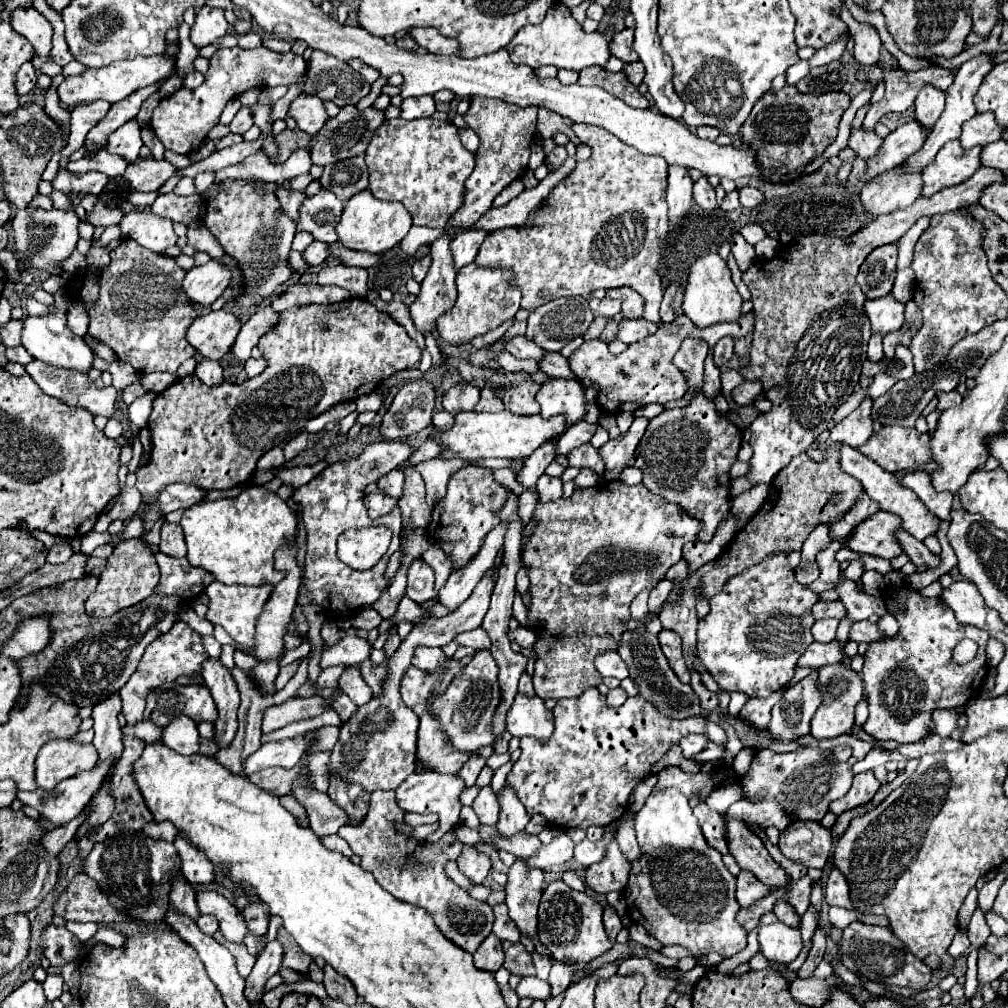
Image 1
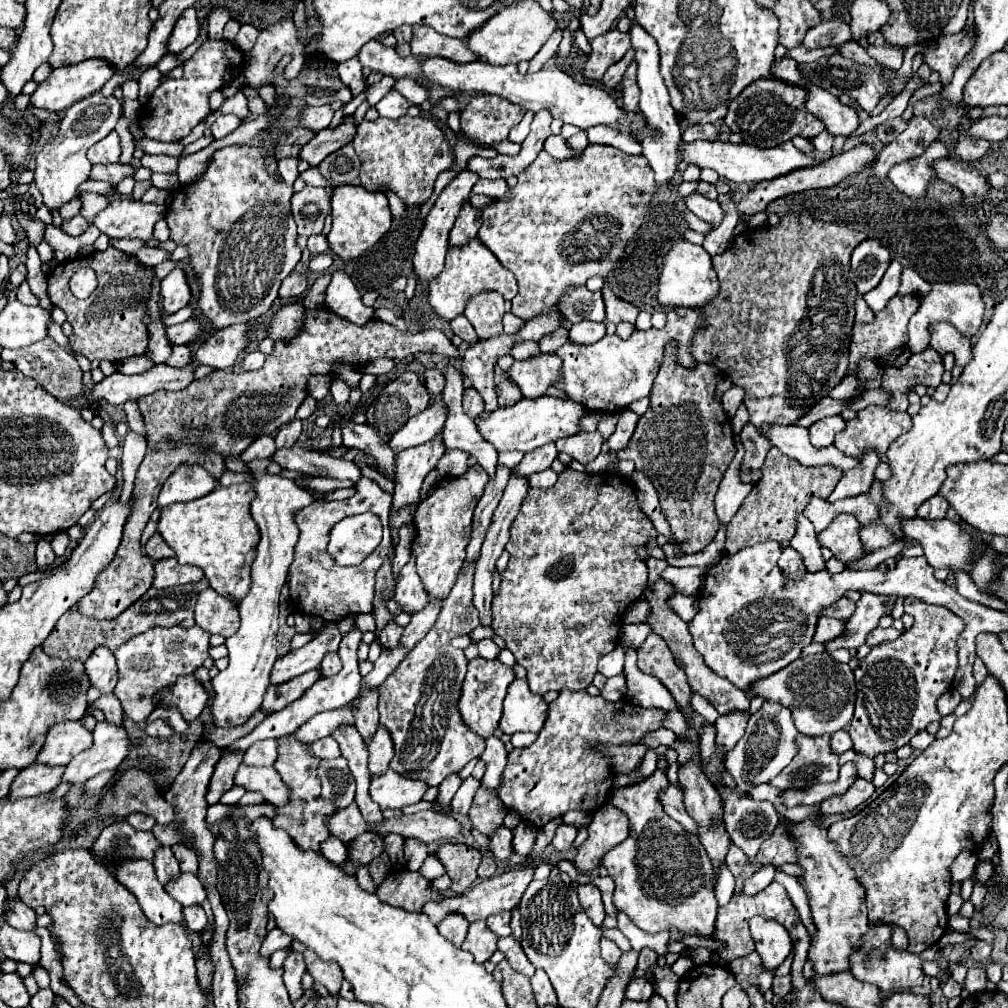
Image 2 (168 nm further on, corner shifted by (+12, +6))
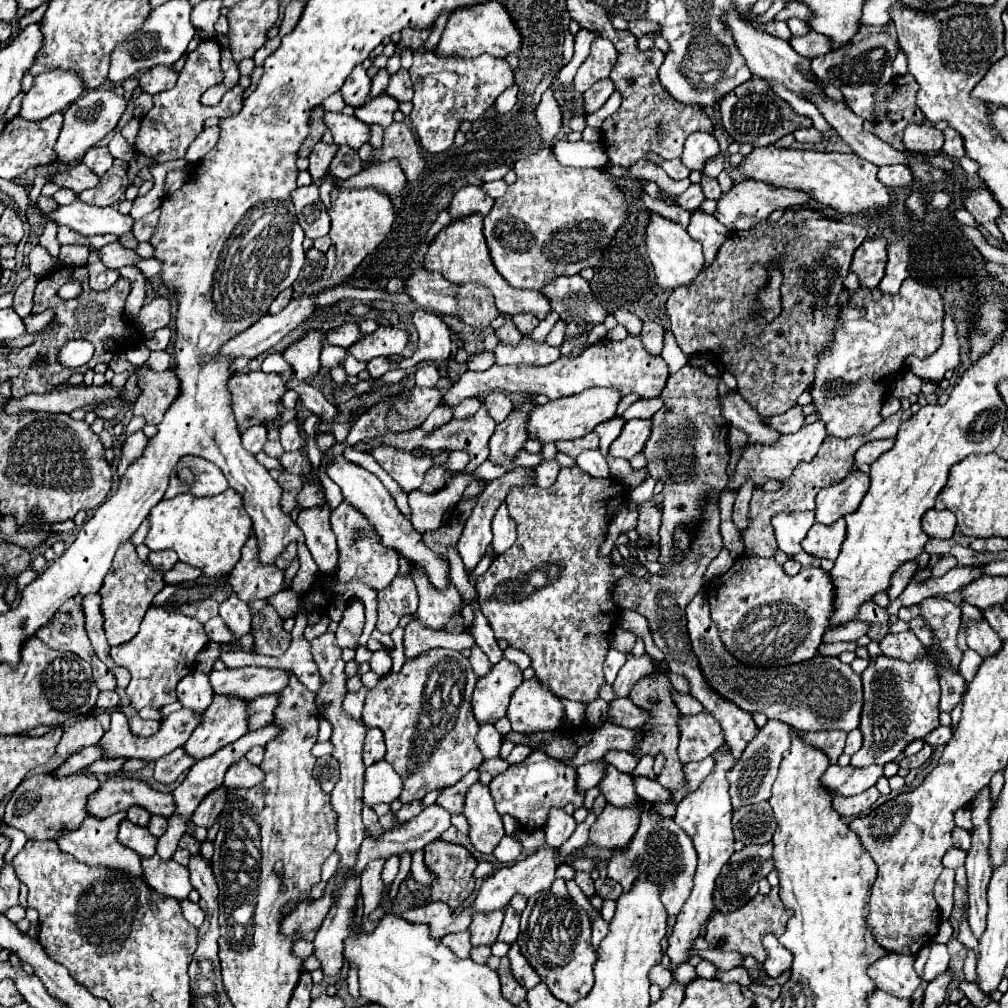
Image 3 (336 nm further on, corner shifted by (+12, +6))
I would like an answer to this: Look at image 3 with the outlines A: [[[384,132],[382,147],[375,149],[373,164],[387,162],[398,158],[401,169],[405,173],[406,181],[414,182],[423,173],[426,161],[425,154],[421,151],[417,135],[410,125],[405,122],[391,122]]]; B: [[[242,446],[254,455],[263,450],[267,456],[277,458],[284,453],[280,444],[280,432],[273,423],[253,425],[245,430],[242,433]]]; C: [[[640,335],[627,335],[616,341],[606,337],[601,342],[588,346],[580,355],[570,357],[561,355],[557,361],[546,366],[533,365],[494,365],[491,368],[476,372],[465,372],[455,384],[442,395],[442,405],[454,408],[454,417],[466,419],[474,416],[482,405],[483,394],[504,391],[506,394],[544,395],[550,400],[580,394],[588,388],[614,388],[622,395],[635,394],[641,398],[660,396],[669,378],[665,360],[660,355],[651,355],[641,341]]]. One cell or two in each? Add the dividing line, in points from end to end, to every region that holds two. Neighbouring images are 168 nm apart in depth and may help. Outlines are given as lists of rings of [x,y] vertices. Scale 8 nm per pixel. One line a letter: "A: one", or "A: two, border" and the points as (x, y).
A: one
B: two, border (264, 425), (266, 428), (266, 440), (262, 445), (263, 449)
C: two, border (481, 398), (479, 396), (466, 397), (454, 408)

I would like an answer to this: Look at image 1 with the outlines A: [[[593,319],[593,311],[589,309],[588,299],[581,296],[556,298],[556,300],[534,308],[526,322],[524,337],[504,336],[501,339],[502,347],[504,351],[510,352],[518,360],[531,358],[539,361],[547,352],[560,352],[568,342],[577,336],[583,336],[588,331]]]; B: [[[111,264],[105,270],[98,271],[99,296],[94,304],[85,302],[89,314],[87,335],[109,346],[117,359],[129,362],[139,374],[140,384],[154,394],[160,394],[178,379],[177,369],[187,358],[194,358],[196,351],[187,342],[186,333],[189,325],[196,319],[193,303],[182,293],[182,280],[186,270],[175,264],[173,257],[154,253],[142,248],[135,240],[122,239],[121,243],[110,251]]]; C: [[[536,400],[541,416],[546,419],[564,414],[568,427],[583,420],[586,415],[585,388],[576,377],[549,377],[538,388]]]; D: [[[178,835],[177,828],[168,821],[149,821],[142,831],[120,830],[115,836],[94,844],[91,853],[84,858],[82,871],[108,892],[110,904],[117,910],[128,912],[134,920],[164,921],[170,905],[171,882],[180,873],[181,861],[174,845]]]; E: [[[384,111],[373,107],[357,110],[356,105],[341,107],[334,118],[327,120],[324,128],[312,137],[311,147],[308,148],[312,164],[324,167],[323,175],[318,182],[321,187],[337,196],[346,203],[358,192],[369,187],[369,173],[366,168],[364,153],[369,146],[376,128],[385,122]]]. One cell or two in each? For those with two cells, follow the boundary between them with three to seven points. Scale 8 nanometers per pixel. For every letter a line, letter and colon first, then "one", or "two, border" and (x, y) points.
A: two, border (524, 337), (530, 339), (546, 352)
B: two, border (141, 374), (150, 371), (166, 371), (175, 374)
C: one
D: two, border (141, 831), (154, 839), (171, 841), (173, 843)
E: two, border (363, 155), (346, 157), (323, 166)

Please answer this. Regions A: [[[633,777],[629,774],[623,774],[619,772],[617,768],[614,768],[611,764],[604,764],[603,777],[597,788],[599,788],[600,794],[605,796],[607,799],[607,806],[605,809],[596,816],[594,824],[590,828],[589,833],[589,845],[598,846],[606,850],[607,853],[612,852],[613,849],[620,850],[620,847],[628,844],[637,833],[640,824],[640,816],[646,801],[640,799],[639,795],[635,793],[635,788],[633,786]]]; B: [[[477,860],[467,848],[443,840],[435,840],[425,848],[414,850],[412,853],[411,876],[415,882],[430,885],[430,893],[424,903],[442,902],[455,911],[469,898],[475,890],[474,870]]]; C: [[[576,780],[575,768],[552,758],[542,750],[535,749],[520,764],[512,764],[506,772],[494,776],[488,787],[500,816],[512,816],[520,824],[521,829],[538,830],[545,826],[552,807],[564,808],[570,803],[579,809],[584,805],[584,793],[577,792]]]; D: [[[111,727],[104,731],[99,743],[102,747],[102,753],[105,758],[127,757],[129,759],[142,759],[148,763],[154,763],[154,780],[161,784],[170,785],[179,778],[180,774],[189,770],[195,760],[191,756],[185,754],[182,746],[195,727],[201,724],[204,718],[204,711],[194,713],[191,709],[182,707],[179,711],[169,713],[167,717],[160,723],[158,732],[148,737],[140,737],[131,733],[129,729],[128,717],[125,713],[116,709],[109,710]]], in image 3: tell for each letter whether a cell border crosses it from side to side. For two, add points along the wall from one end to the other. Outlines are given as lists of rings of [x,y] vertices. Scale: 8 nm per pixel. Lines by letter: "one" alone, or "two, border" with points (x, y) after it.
A: two, border (640, 800), (621, 806), (608, 803)
B: two, border (423, 849), (424, 865), (434, 875), (430, 884)
C: one
D: two, border (181, 747), (161, 755), (154, 762)

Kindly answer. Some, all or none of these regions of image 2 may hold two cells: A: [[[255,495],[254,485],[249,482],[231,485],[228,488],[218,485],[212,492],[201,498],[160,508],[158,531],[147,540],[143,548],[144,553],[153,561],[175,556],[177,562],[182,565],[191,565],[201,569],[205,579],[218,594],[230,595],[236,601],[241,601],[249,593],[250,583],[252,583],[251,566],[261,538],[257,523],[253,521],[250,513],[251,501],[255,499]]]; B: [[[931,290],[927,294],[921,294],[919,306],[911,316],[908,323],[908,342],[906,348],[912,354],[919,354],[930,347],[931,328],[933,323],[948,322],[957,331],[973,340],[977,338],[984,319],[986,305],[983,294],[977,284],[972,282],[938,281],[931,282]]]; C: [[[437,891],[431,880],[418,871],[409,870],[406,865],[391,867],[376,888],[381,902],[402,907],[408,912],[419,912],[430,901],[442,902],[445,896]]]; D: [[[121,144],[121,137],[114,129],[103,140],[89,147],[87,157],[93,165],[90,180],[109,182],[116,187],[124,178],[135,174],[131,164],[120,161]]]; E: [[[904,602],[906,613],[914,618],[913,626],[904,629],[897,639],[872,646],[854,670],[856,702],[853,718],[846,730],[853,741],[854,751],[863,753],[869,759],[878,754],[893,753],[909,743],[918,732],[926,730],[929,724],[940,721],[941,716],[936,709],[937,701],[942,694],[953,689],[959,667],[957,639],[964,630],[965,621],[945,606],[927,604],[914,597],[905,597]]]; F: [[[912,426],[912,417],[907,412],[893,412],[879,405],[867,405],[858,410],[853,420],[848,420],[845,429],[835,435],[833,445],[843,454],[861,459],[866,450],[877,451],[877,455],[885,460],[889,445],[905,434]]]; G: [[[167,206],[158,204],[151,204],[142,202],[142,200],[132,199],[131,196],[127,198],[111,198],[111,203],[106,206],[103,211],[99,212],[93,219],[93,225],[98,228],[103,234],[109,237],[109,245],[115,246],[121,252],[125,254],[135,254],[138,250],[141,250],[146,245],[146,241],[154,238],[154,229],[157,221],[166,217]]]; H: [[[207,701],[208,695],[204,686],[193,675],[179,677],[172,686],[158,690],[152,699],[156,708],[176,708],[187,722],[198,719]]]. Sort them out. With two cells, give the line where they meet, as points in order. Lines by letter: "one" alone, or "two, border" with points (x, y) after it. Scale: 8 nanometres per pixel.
A: two, border (158, 531), (166, 543), (175, 555)
B: one
C: one
D: two, border (120, 161), (106, 164), (93, 165)
E: one
F: one
G: two, border (109, 238), (137, 237), (145, 241)
H: one

